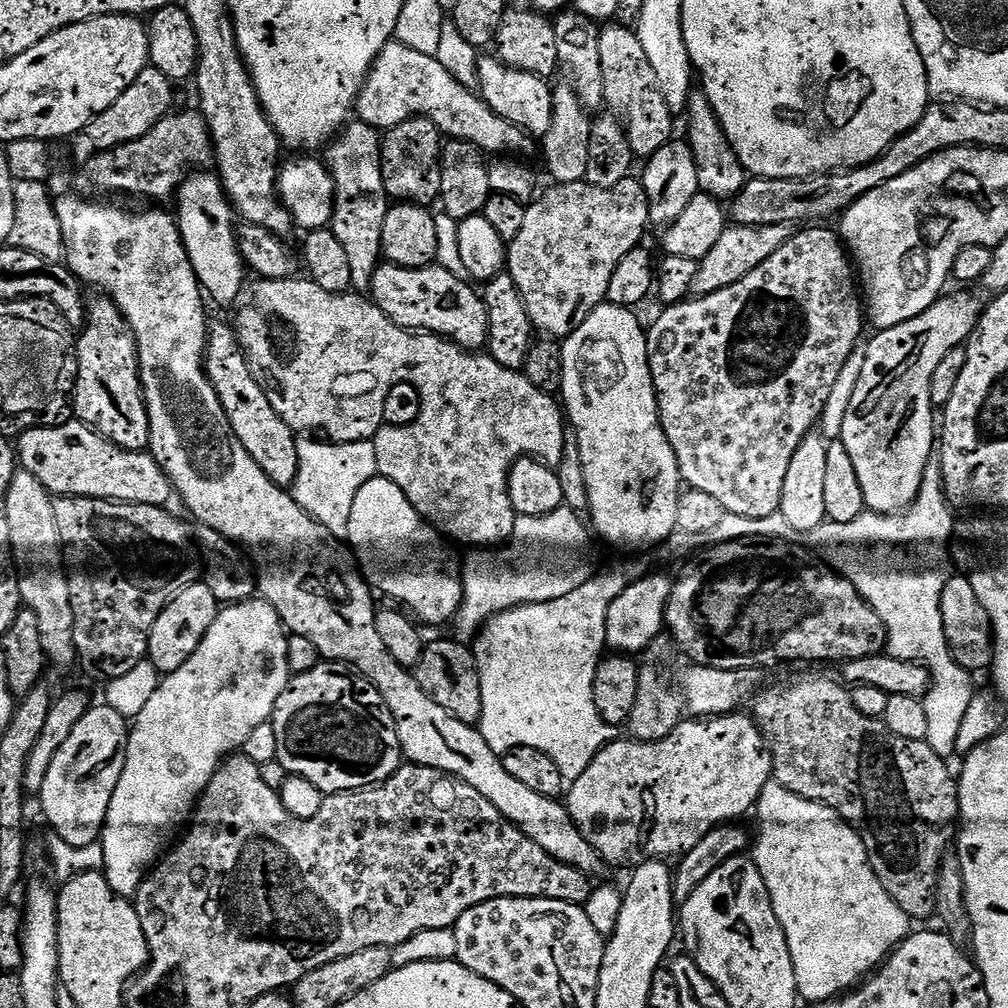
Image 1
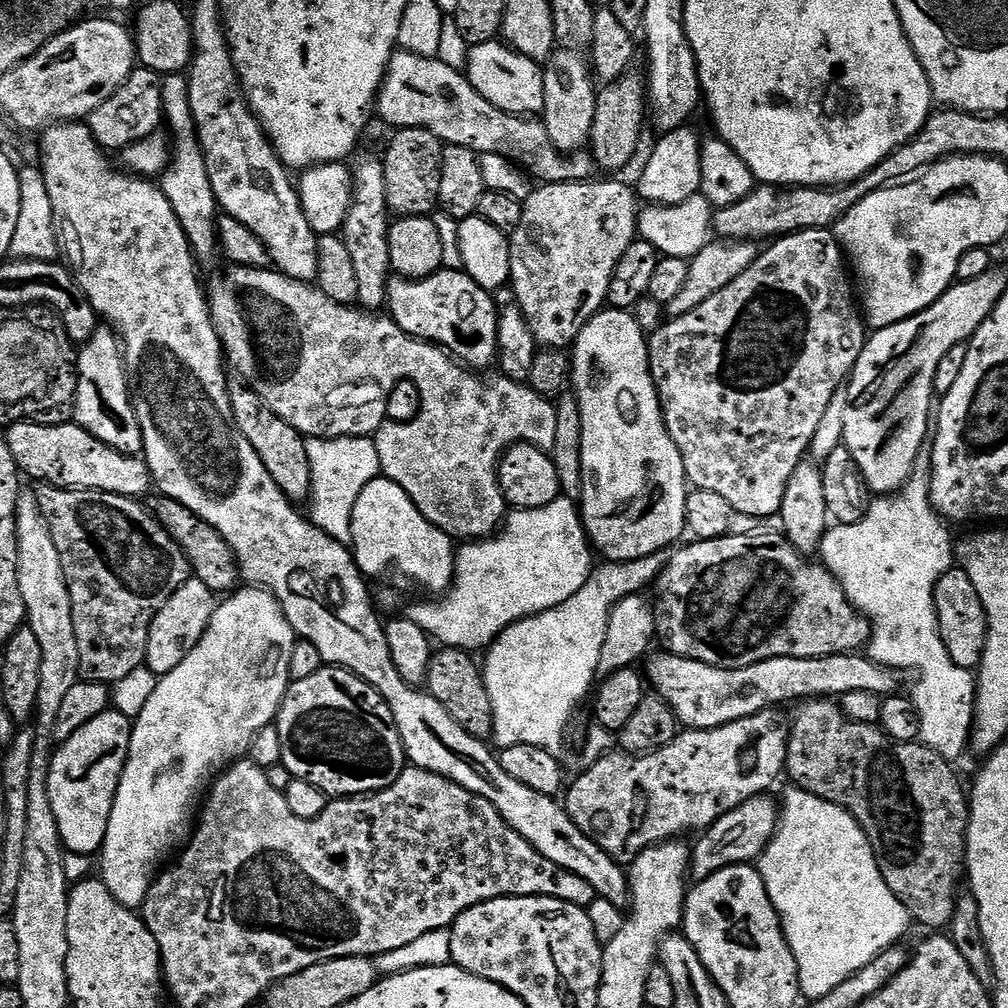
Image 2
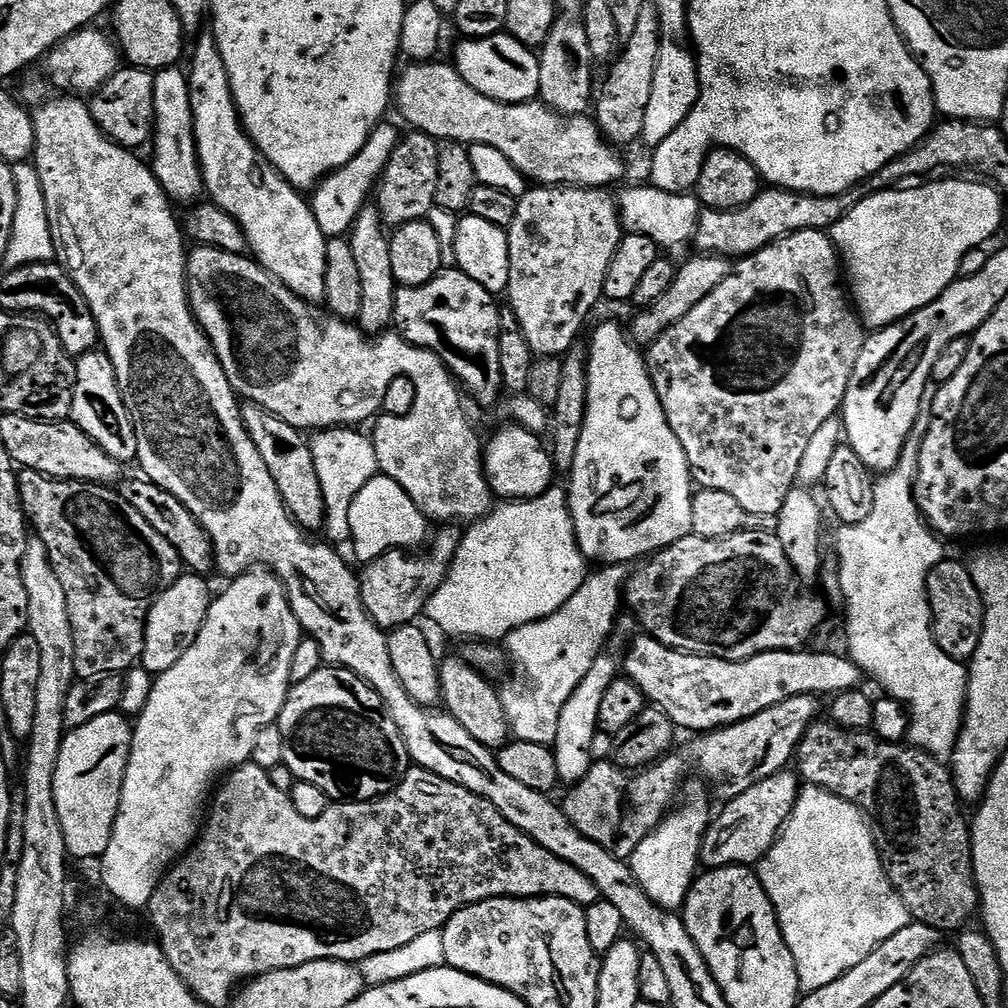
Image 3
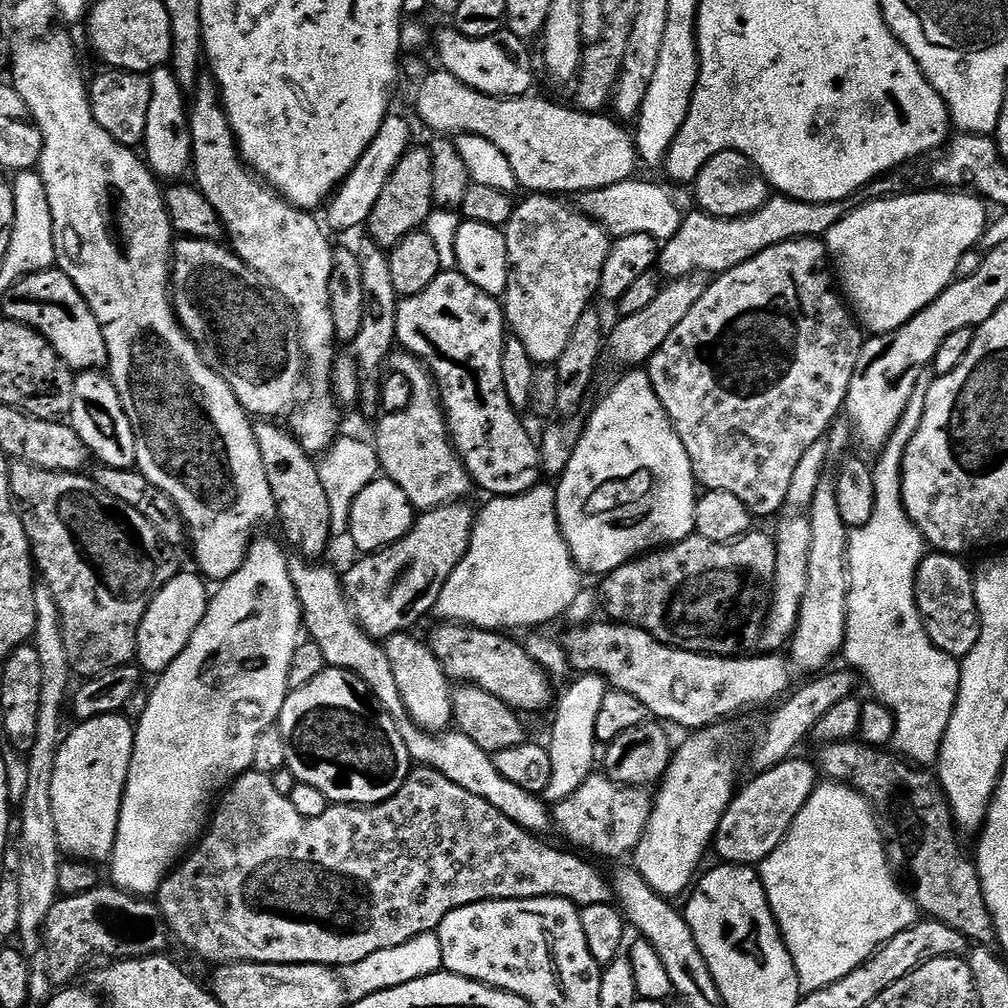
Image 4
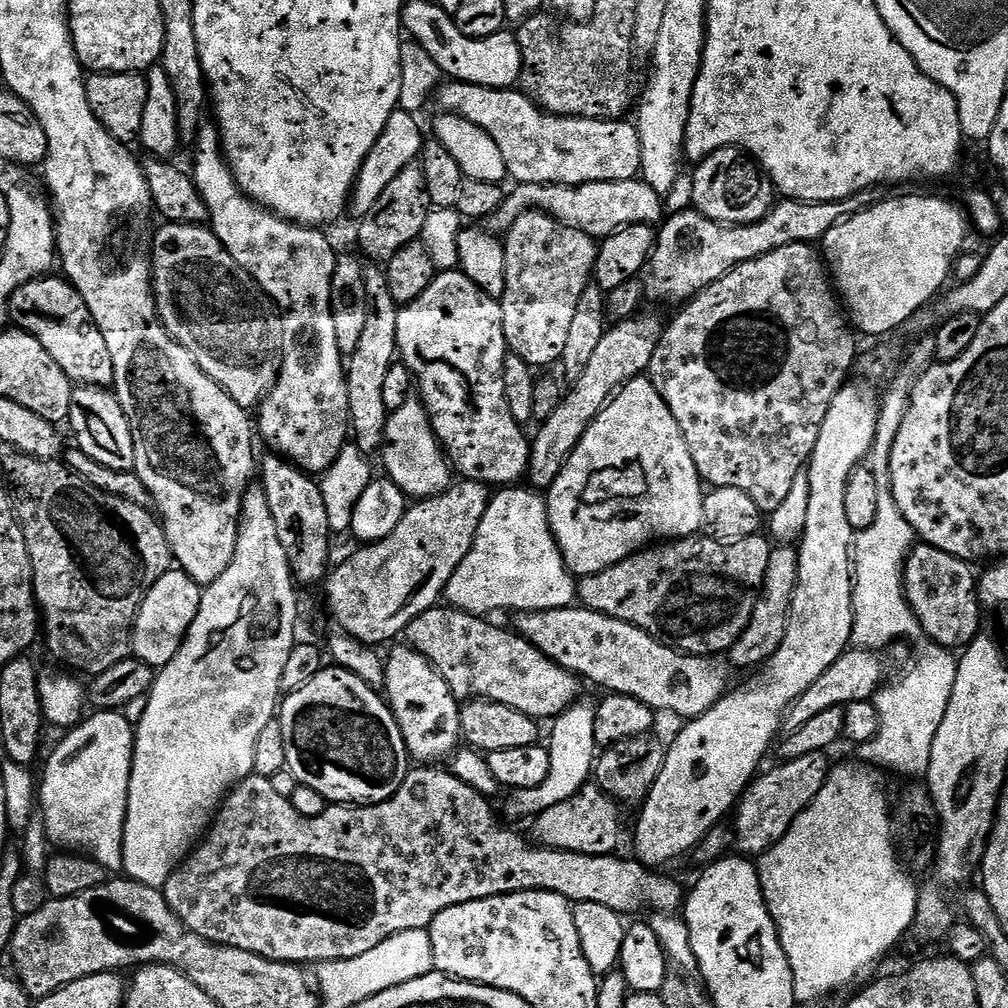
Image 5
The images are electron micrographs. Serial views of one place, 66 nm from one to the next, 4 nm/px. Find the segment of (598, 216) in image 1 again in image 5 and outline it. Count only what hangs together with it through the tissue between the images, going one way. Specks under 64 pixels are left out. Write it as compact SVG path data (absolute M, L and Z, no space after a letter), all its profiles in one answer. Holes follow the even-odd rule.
M539 210L523 212L506 229L502 243L506 282L499 302L508 350L533 369L544 370L540 368L559 361L566 347L578 298L582 298L582 292L594 280L598 244L581 228L559 224L553 216Z

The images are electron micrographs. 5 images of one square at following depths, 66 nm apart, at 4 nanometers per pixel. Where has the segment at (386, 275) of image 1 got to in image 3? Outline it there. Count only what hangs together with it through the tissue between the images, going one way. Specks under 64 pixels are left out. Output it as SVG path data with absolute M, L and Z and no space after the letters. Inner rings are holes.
M444 270L417 288L397 287L394 328L415 348L431 350L471 399L473 396L480 404L492 404L502 393L498 366L501 305L496 300L464 272Z

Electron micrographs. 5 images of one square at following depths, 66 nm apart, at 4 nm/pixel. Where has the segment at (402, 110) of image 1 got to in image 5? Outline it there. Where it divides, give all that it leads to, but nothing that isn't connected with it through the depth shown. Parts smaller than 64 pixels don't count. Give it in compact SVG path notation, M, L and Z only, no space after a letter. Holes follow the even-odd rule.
M461 80L441 83L434 100L441 104L441 109L461 116L466 122L474 122L474 126L486 130L486 134L490 134L490 138L498 142L498 150L502 150L502 158L506 158L506 170L516 184L622 182L637 179L641 175L640 131L635 123L628 121L627 124L627 119L587 120L581 116L554 116L543 111L540 105L523 91L474 86L463 84Z

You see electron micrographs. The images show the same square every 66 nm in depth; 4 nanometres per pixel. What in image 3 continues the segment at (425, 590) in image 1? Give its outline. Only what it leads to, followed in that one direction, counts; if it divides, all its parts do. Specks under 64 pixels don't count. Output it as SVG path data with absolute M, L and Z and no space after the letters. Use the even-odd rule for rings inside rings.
M383 474L366 482L358 498L354 498L354 506L350 506L350 548L356 551L361 565L369 564L387 552L419 549L429 539L428 527L428 517L420 513L410 494L398 482Z

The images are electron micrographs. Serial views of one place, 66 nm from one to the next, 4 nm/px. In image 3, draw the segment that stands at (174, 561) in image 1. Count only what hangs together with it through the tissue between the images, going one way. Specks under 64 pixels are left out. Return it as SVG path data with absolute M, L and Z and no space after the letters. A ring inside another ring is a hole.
M29 468L23 469L16 477L16 489L20 492L20 507L24 509L27 523L30 525L34 536L45 544L48 551L49 561L52 563L54 574L62 584L66 594L66 606L69 607L70 626L73 628L74 638L74 670L81 680L94 678L98 674L123 674L129 668L137 667L140 655L144 649L144 631L150 610L154 602L162 595L167 588L174 586L174 582L182 574L182 565L178 550L130 502L126 502L120 497L119 491L103 484L86 484L83 480L55 480L52 476L43 476L41 472L35 472Z

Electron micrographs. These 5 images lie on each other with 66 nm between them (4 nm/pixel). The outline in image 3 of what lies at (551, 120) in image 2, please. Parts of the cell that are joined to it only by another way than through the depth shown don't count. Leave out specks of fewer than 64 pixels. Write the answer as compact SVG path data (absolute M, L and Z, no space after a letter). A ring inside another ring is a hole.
M576 14L557 15L546 42L538 50L540 57L539 99L561 116L583 116L593 107L592 67L590 41L586 38L583 19Z

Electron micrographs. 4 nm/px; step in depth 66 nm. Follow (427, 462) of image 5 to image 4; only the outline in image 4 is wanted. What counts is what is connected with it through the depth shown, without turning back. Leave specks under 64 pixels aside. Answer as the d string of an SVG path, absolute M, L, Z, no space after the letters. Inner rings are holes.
M403 350L395 351L389 357L388 364L393 371L404 374L406 380L410 382L411 400L406 409L400 412L385 413L376 428L374 447L379 456L381 471L387 479L394 481L406 494L413 509L428 511L437 508L439 504L463 501L467 497L464 495L470 490L473 491L474 485L464 461L457 455L455 445L451 441L447 416L444 415L443 405L440 402L432 374L415 356Z

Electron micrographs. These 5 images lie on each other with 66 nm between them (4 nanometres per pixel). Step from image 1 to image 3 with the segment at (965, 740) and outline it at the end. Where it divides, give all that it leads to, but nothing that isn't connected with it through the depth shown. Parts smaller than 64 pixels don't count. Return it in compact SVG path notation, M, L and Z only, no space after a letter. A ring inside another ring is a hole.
M933 393L922 394L918 418L904 443L896 465L883 473L874 486L874 510L866 522L837 527L836 556L840 578L840 596L848 607L848 649L846 655L859 666L861 673L873 676L887 695L904 703L908 710L907 739L911 747L928 752L940 763L951 763L964 710L968 702L968 670L961 661L950 658L932 637L932 611L928 605L928 572L945 559L941 537L924 522L916 505L914 485L918 474L918 458L926 430L932 421Z

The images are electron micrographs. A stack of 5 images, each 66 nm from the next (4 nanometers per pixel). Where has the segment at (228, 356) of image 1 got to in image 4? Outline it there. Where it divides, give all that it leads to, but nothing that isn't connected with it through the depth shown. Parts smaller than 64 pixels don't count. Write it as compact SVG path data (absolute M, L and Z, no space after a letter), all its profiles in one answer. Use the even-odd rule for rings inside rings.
M260 422L255 425L258 450L262 450L262 466L266 466L266 478L270 481L270 490L274 494L276 516L280 520L280 528L284 531L283 539L288 539L289 549L297 548L299 555L309 562L321 559L320 555L334 540L332 523L330 522L330 502L326 498L326 490L322 486L322 478L317 461L304 451L287 427L279 428L276 422Z

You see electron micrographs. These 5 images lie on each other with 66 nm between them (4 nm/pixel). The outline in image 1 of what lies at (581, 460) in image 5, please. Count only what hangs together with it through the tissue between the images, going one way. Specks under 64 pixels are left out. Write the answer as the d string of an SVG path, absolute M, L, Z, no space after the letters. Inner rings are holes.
M605 302L589 314L582 326L567 336L562 344L564 369L560 392L567 423L578 438L582 454L586 491L590 493L590 524L595 535L620 548L648 550L648 547L651 549L663 544L677 531L682 481L674 450L660 425L656 391L648 365L648 337L645 325L640 325L636 314Z

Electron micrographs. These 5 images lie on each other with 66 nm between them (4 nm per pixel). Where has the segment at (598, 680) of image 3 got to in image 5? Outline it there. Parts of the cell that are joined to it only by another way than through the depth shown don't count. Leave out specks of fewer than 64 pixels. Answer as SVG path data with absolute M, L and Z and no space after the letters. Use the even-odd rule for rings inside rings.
M577 702L571 708L551 721L552 741L546 747L550 754L550 774L546 774L546 782L542 786L522 790L513 795L512 808L520 816L535 818L550 806L558 806L558 802L566 802L574 794L578 794L585 784L589 783L598 759L598 745L594 738L594 718L596 704Z

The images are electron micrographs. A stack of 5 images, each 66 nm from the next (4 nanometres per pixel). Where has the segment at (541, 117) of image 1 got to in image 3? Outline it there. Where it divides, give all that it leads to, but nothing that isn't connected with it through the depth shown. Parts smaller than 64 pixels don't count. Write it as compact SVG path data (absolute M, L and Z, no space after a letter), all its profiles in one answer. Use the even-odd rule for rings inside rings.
M502 31L497 36L481 40L464 38L459 42L454 67L467 84L478 90L478 94L486 94L486 98L494 98L503 104L527 104L539 97L540 57L533 49L518 42L518 38Z

